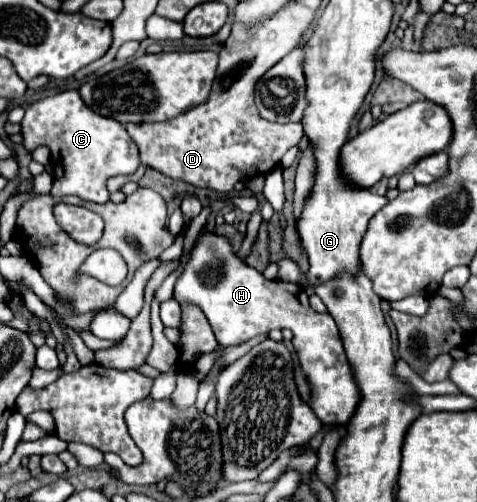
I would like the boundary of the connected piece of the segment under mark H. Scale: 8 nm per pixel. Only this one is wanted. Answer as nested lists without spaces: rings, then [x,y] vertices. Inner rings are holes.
[[[202,231],[192,249],[190,261],[176,279],[174,299],[180,305],[192,303],[200,307],[222,347],[242,345],[272,329],[290,329],[294,333],[294,349],[298,353],[302,373],[310,387],[308,405],[324,425],[346,425],[350,421],[360,401],[360,393],[354,383],[338,327],[328,313],[316,313],[308,305],[308,295],[300,285],[284,283],[280,279],[268,281],[260,271],[238,259],[228,237]]]

